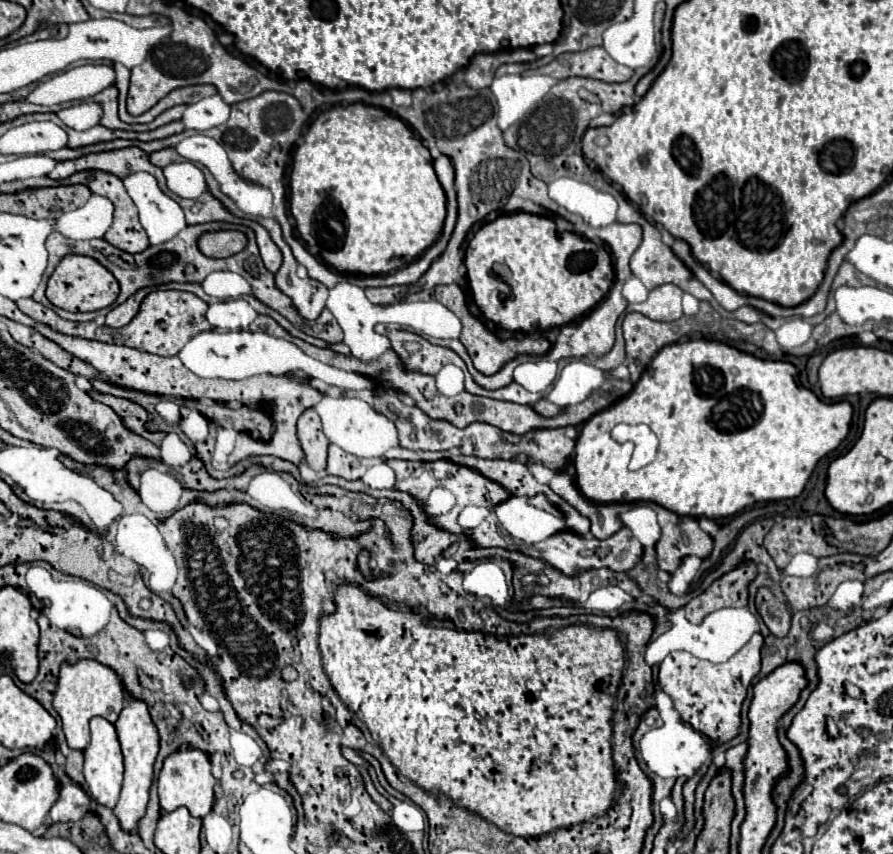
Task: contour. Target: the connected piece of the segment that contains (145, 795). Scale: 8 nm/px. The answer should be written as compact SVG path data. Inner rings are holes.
M127 694L127 706L121 710L121 714L115 722L115 728L117 728L121 752L125 758L125 780L123 780L121 798L119 798L117 806L113 808L113 812L119 818L121 828L125 828L129 832L137 832L137 822L145 814L147 800L149 800L149 788L153 782L153 764L155 764L157 752L159 752L159 732L151 720L147 702L141 698L135 698L131 694Z

